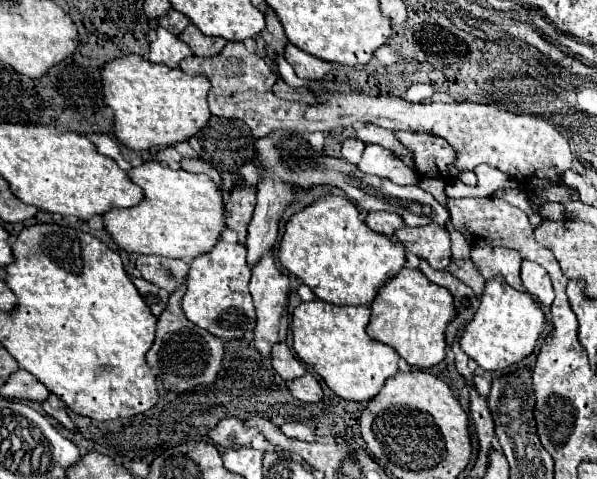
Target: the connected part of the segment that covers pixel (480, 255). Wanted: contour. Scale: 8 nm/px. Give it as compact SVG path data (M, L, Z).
M473 246L471 260L475 262L481 274L501 274L505 282L515 290L525 290L519 276L521 256L511 248L491 248L491 246Z

